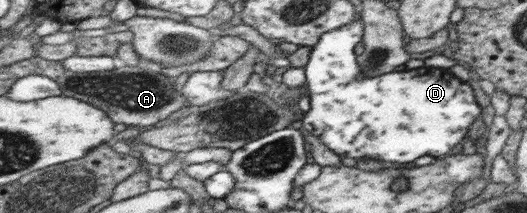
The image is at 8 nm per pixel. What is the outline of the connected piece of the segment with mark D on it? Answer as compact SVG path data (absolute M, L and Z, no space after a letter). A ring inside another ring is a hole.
M355 19L348 25L342 25L338 29L327 31L320 35L317 43L310 49L310 57L308 57L307 63L303 66L305 75L305 85L309 93L309 109L308 111L300 114L300 125L302 129L306 131L307 135L312 135L318 139L318 141L324 144L328 149L332 149L332 153L336 153L338 157L352 157L352 159L362 159L362 157L368 157L368 159L378 159L378 161L390 161L390 163L410 163L418 157L424 157L424 155L430 155L430 157L440 157L440 155L447 155L448 151L458 145L462 141L462 137L466 135L468 127L472 125L472 121L480 115L480 107L476 105L474 101L474 93L472 89L468 87L466 82L453 76L446 68L438 69L434 67L420 67L416 69L405 69L400 71L392 71L392 73L386 73L386 75L378 75L378 77L359 77L355 69L354 60L349 56L351 48L361 41L363 33L363 23L360 19Z

